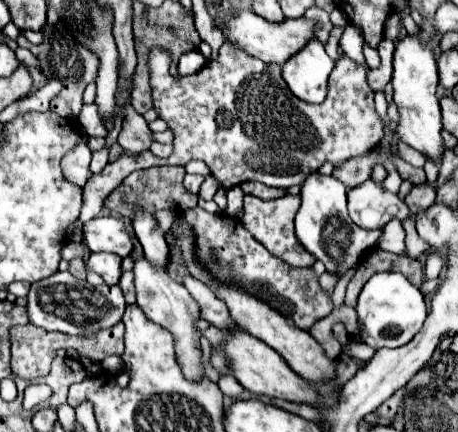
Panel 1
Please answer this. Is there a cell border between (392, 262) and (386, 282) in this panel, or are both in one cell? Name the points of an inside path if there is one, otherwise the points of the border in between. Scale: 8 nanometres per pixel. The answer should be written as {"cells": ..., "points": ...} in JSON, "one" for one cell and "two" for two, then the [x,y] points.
{"cells":"two","points":[[355,308],[361,288],[366,284],[366,281],[368,281],[368,279],[372,277],[372,275],[375,275],[379,272],[402,272]]}

